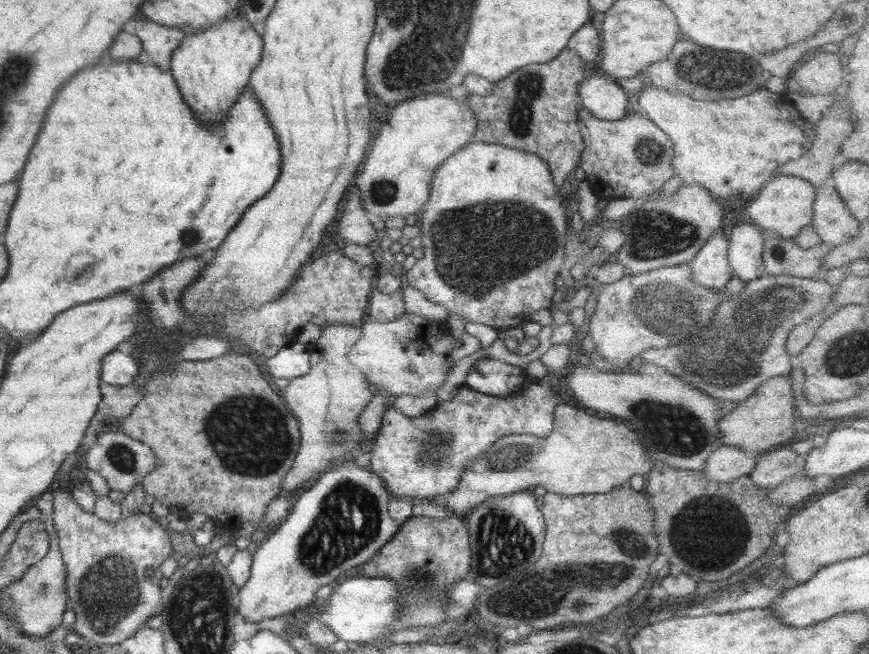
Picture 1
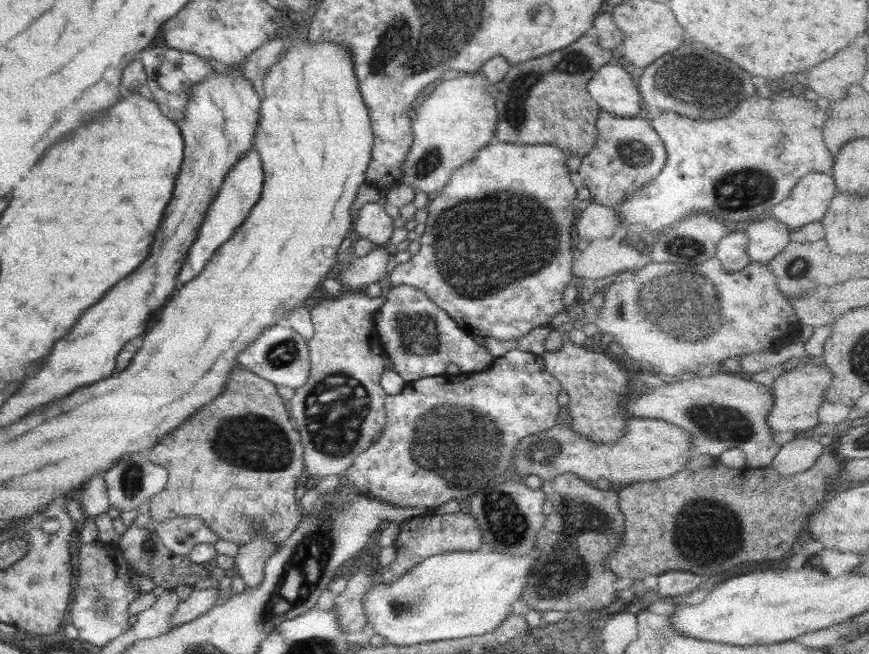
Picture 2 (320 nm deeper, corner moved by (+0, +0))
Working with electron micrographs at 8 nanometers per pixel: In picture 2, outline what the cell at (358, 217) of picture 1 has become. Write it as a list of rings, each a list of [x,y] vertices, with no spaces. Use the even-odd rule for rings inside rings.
[[[367,202],[359,208],[359,212],[358,219],[354,220],[352,226],[356,232],[362,238],[371,240],[376,246],[389,246],[395,227],[384,206],[376,202]]]

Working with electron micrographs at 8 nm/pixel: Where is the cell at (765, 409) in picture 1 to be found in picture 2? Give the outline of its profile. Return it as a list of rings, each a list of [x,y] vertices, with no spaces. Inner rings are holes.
[[[814,360],[808,364],[792,368],[775,379],[772,387],[774,398],[772,409],[766,417],[774,434],[793,430],[817,430],[821,428],[818,413],[824,400],[822,394],[829,389],[833,374],[821,362]]]

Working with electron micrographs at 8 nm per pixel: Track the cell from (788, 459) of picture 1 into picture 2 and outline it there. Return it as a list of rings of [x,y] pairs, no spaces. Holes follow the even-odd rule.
[[[809,438],[793,439],[780,446],[771,467],[784,478],[810,470],[816,459],[826,452],[824,445]]]

